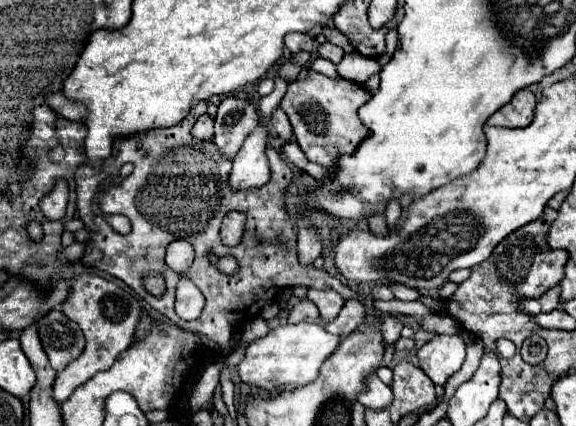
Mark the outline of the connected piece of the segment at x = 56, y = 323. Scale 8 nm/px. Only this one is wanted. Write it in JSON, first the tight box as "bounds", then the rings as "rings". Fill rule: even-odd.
{"bounds":[38,309,84,371],"rings":[[[52,309],[38,321],[38,335],[56,371],[66,369],[66,365],[84,351],[82,329],[60,309]]]}

